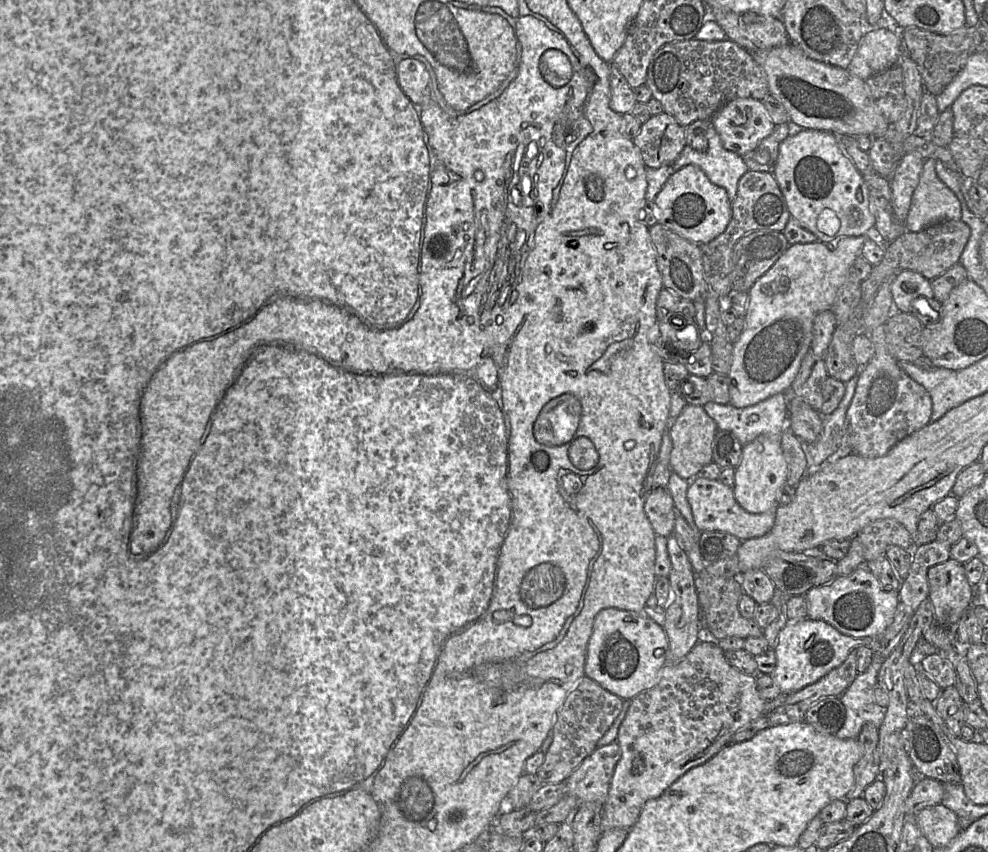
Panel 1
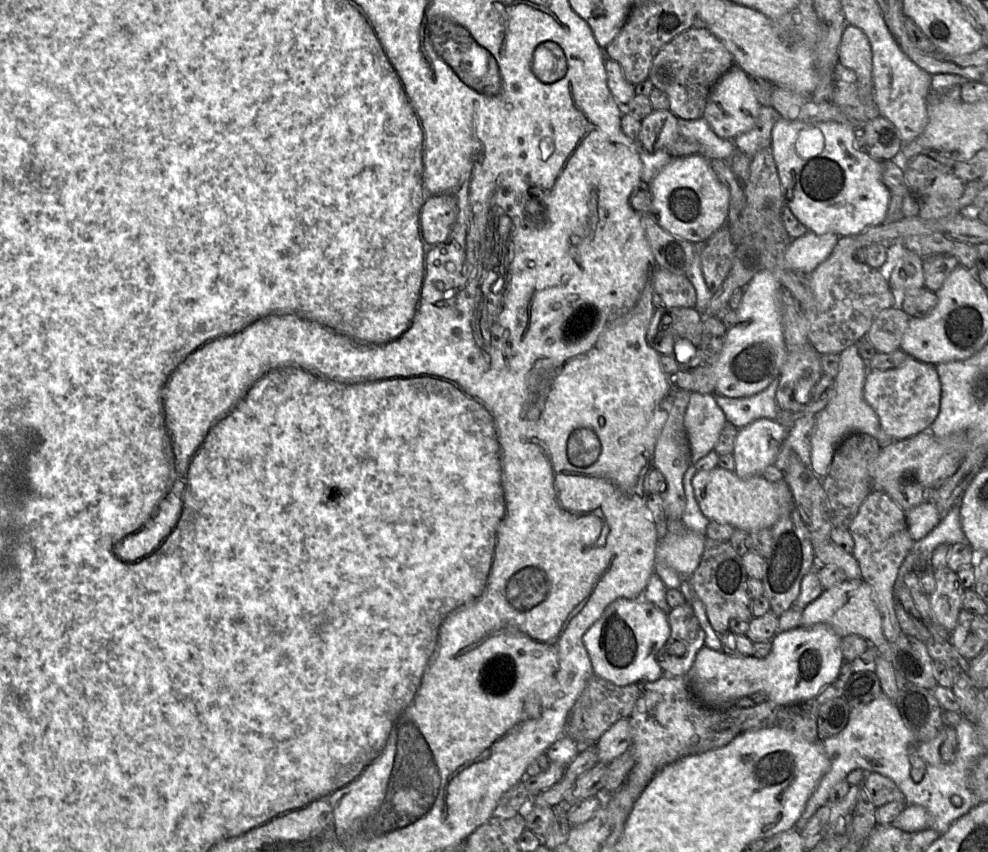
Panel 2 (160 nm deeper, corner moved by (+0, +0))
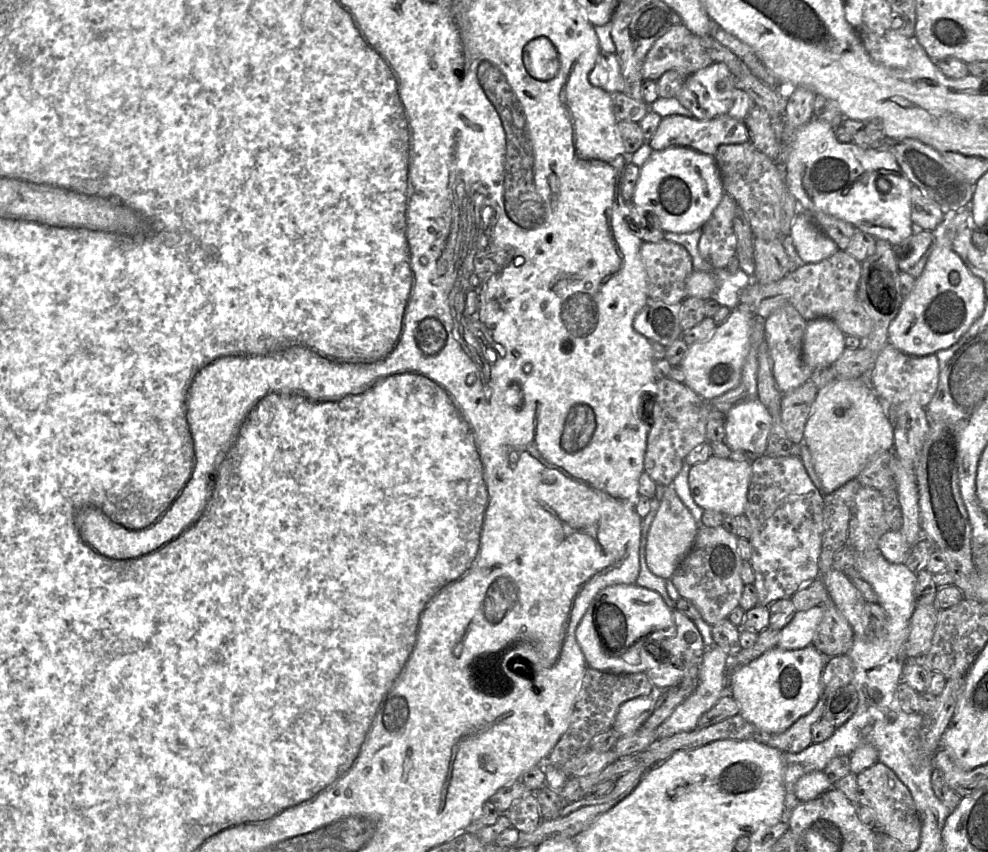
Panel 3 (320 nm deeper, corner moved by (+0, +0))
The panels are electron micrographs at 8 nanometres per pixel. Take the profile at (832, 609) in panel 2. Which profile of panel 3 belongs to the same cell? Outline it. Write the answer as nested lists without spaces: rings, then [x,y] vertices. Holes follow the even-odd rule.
[[[823,605],[797,612],[790,623],[780,631],[776,646],[784,650],[797,650],[811,645],[823,614]]]

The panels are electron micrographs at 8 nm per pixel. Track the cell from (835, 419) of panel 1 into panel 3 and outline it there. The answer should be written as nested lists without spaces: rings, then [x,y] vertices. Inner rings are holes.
[[[712,455],[705,462],[690,467],[688,481],[693,500],[703,510],[712,510],[722,515],[738,517],[745,513],[751,478],[750,461],[736,461]]]

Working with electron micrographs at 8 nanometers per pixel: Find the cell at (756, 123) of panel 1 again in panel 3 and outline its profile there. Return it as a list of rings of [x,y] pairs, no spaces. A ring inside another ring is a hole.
[[[713,62],[686,77],[675,98],[695,119],[709,120],[729,113],[735,88],[728,66]]]

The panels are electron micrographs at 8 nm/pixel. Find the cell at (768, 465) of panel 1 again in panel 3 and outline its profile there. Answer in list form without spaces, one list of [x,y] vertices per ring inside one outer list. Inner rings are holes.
[[[759,398],[735,405],[725,419],[725,442],[731,451],[748,453],[755,458],[765,454],[772,416]]]

